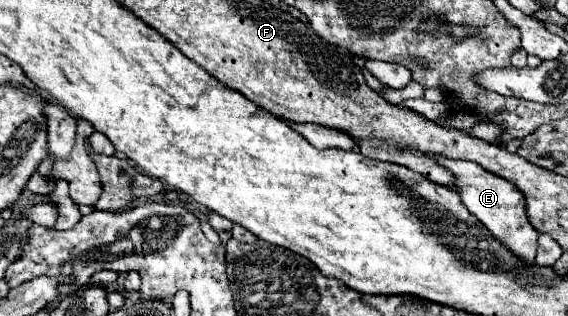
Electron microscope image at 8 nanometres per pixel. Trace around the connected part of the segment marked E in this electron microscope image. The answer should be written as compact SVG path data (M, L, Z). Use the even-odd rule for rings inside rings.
M429 155L431 159L435 159L441 167L445 167L447 171L451 171L453 175L453 185L457 187L465 207L505 245L509 247L517 257L521 257L523 261L531 263L535 259L535 251L537 251L537 237L539 233L533 229L533 225L527 219L527 209L525 209L525 197L523 193L509 183L503 177L497 177L485 169L481 169L477 163L473 161L455 161L455 159L447 159L441 155Z

